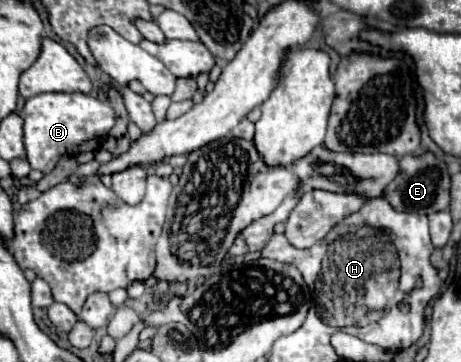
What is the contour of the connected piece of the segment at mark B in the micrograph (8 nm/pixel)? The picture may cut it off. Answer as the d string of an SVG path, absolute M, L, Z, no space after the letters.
M38 94L26 100L20 118L24 120L26 158L32 168L48 174L62 156L76 156L80 152L96 152L114 126L114 110L90 94Z

